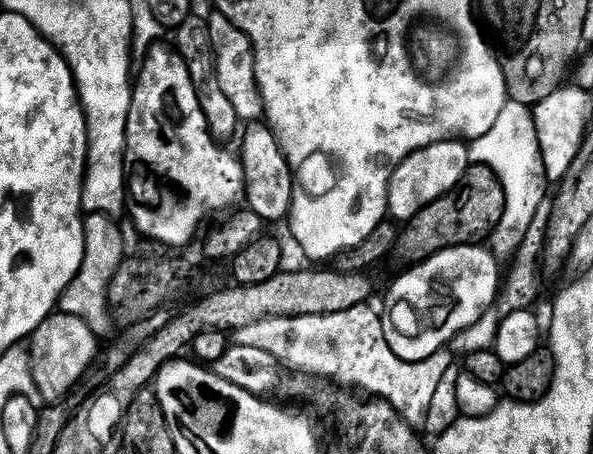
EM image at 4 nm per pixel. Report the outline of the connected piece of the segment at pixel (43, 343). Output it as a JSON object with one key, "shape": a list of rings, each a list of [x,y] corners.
{"shape":[[[56,311],[48,320],[41,322],[41,326],[29,340],[34,391],[39,391],[47,400],[59,400],[66,392],[74,393],[77,385],[96,363],[101,352],[99,344],[100,337],[95,336],[94,331],[81,318]]]}

